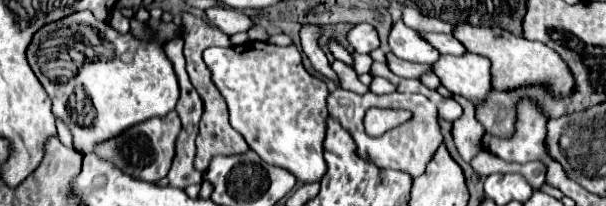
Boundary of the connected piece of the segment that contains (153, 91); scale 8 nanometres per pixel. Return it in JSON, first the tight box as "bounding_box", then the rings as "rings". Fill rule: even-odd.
{"bounding_box":[52,17,180,153],"rings":[[[95,17],[92,19],[92,28],[102,38],[112,43],[112,49],[114,49],[112,61],[84,59],[82,67],[68,81],[64,81],[64,91],[58,93],[62,97],[52,93],[54,113],[58,111],[56,105],[64,105],[64,113],[60,113],[58,117],[62,117],[66,121],[66,125],[70,127],[70,131],[74,135],[76,151],[88,153],[88,151],[92,151],[94,143],[116,137],[124,129],[128,129],[136,123],[142,123],[150,117],[164,117],[174,109],[180,91],[178,91],[178,79],[172,69],[172,63],[164,53],[164,45],[179,36],[179,28],[174,23],[164,23],[162,19],[148,19],[146,25],[153,32],[155,31],[152,41],[138,39],[130,31],[118,33],[116,29],[110,27],[108,22],[96,20]],[[84,93],[90,95],[90,103],[94,103],[94,127],[78,127],[78,123],[74,123],[70,119],[70,111],[66,109],[70,95],[84,95]]]}

